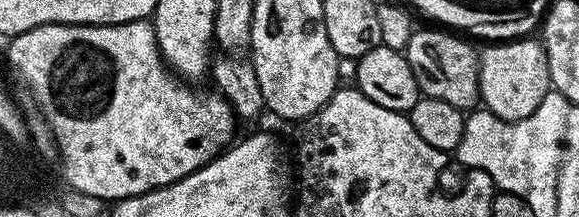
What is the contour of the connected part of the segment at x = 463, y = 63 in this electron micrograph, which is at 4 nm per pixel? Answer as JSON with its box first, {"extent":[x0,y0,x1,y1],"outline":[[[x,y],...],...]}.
{"extent":[404,28,480,112],"outline":[[[446,28],[434,29],[438,30],[415,29],[404,51],[408,64],[412,68],[412,72],[418,81],[419,91],[421,91],[425,97],[444,100],[448,104],[452,104],[458,110],[469,112],[474,105],[477,107],[480,102],[478,97],[478,54],[464,39],[457,38],[456,35],[449,34],[448,31],[442,30]]]}

